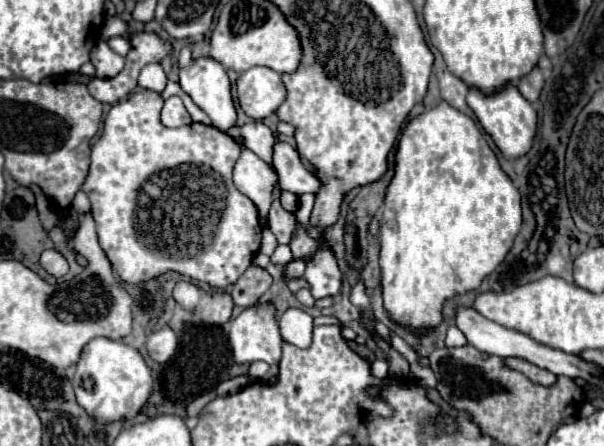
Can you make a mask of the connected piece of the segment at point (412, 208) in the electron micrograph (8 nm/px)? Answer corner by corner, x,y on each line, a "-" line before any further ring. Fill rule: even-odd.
439,102
433,110
411,120
399,138
395,176
385,194
379,234
385,310
397,324
411,328
415,334
435,328
443,320
443,302
455,294
479,288
481,280
509,254
519,228
521,196
501,168
495,152
469,116
447,102

